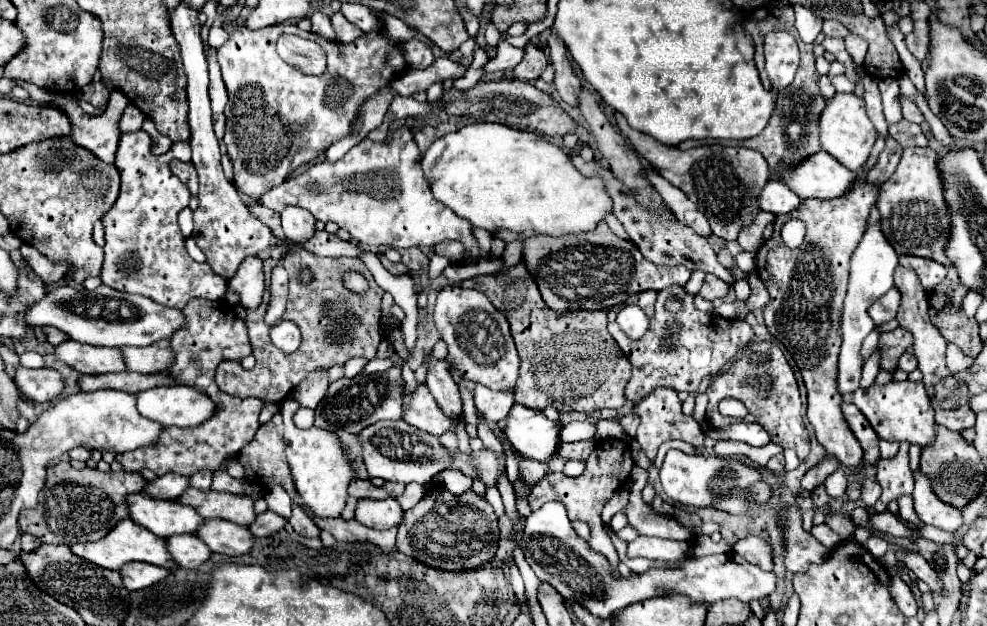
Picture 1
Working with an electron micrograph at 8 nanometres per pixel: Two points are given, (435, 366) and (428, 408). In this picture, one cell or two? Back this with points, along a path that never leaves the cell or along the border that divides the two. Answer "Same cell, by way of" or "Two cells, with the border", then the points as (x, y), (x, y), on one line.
Two cells, with the border (426, 384), (430, 393), (442, 408), (442, 411), (447, 413), (454, 420), (455, 424)

